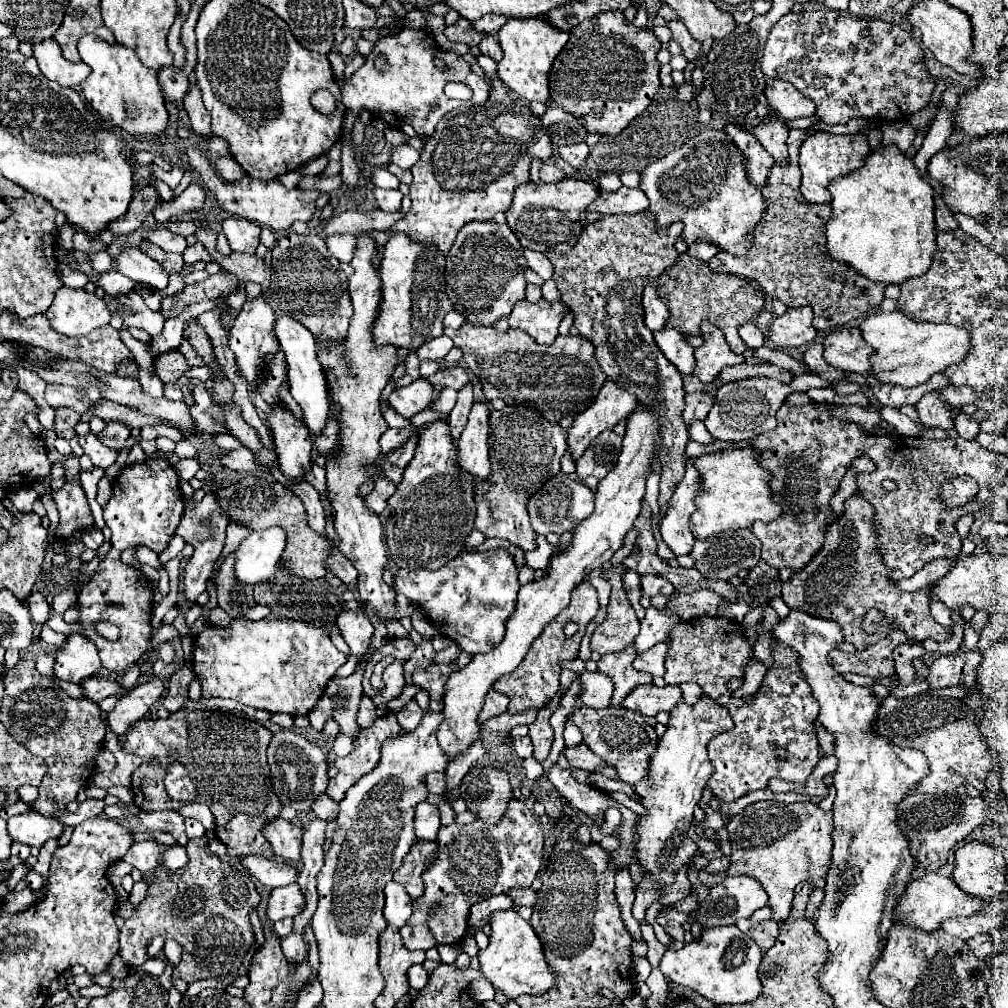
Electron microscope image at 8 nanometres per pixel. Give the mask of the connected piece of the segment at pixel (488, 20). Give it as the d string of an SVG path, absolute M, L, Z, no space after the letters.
M486 15L474 23L474 29L478 29L480 33L494 33L506 23L506 19L506 15Z

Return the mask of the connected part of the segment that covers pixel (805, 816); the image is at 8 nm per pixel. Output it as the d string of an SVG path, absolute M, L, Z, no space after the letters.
M776 799L756 801L744 811L734 815L728 823L728 835L732 843L730 869L726 875L752 875L762 883L774 909L774 919L784 921L792 909L794 887L806 879L814 883L814 893L810 895L806 915L812 917L824 901L826 869L830 869L830 851L834 847L834 819L832 811L824 811L818 803L782 803Z

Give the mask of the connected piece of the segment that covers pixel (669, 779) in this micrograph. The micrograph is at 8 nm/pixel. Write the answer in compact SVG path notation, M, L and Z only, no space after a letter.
M704 693L694 705L686 705L684 701L678 703L670 711L668 729L662 735L658 749L650 757L650 775L634 785L636 793L642 797L642 805L648 809L648 815L642 815L638 821L638 863L646 867L646 875L652 875L658 893L662 893L662 887L668 887L674 881L676 871L688 863L698 849L698 845L688 837L688 827L692 823L692 811L714 773L706 745L712 737L730 731L732 727L734 721L728 709Z

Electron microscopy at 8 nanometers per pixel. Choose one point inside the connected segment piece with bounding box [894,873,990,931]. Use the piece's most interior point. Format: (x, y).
(929, 901)

